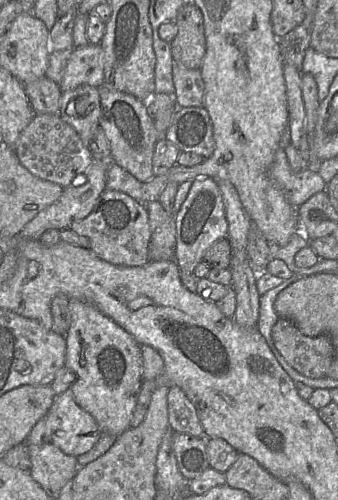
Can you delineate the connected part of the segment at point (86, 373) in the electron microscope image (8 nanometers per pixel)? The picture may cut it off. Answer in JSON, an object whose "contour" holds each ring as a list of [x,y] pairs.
{"contour":[[[69,299],[70,326],[65,335],[65,366],[75,374],[71,385],[74,401],[98,423],[103,433],[115,437],[129,429],[142,385],[140,345],[93,304]]]}

